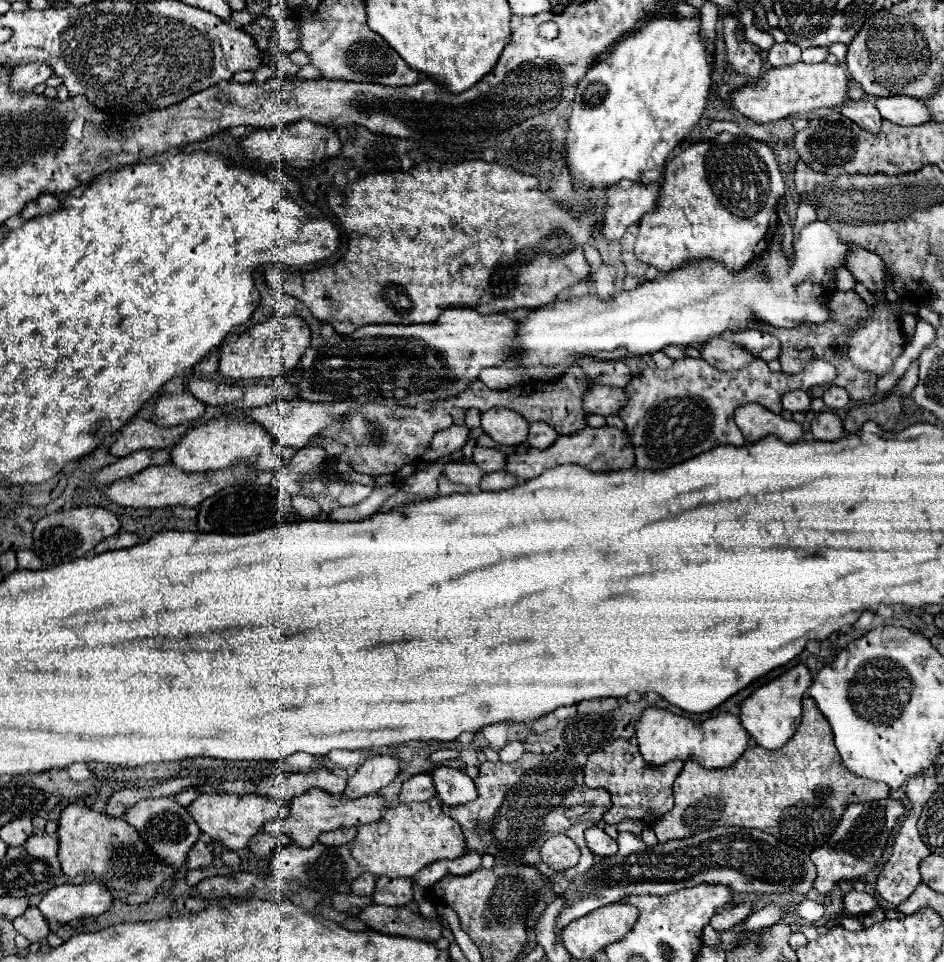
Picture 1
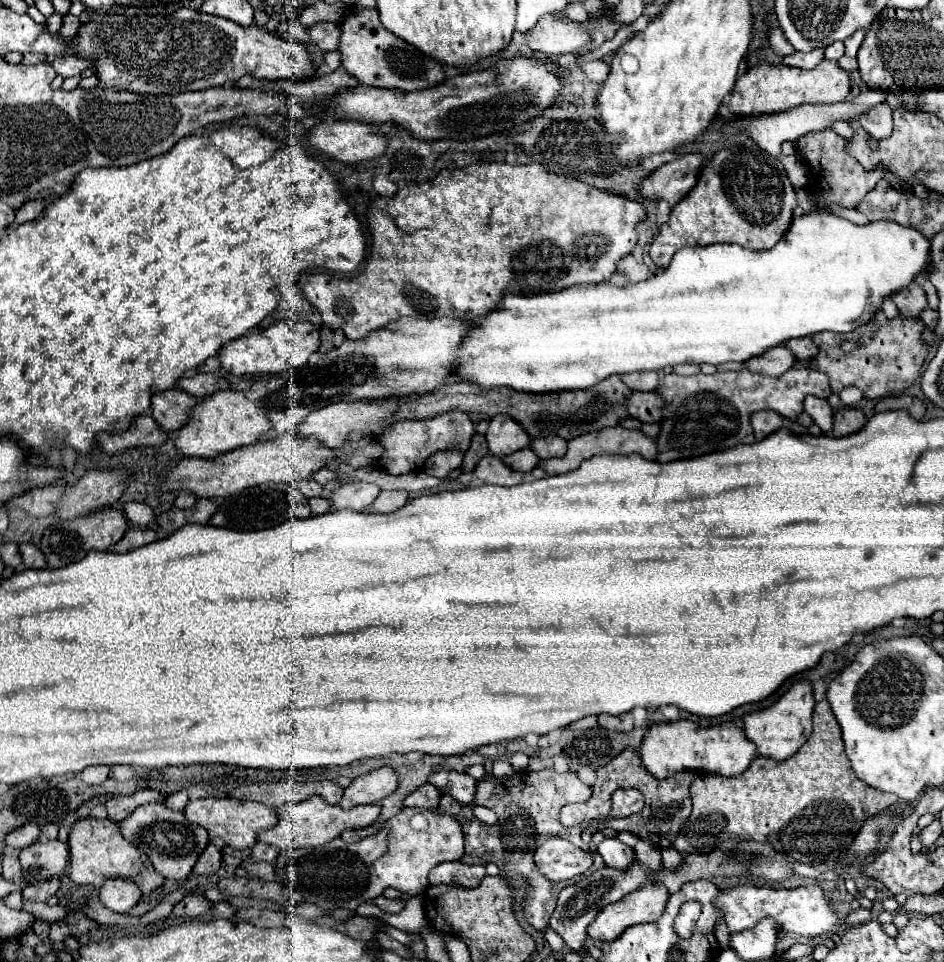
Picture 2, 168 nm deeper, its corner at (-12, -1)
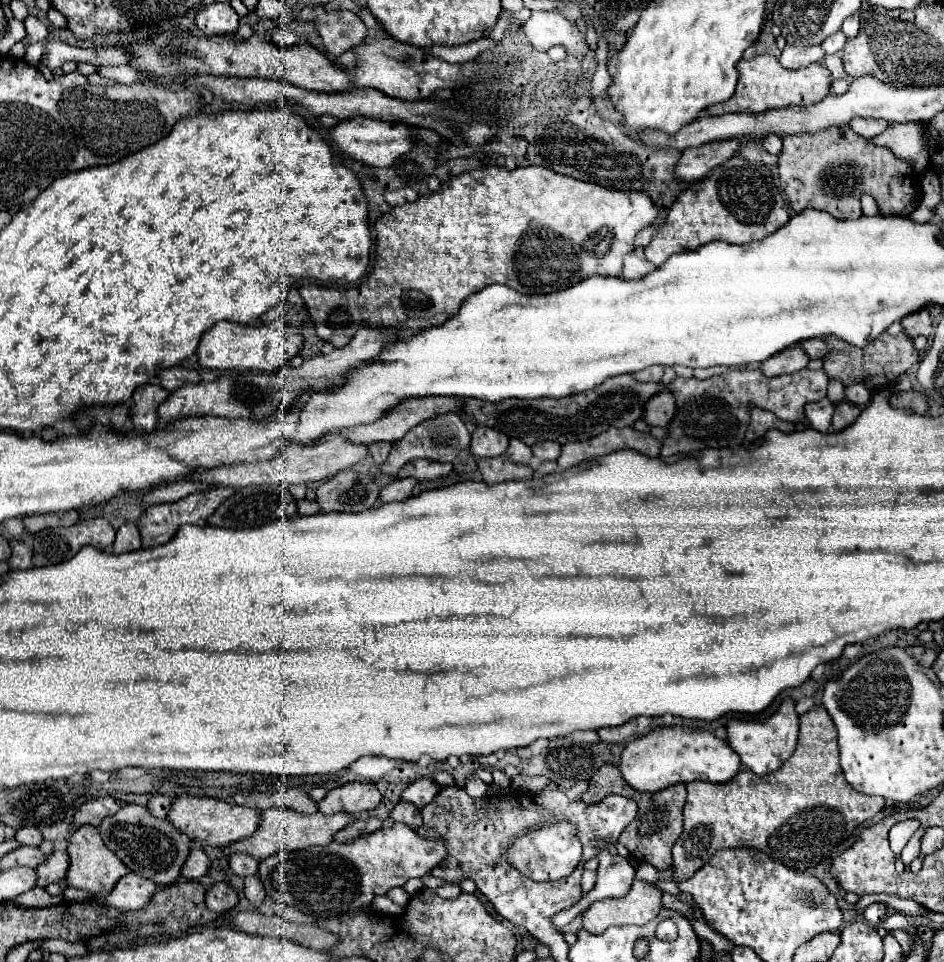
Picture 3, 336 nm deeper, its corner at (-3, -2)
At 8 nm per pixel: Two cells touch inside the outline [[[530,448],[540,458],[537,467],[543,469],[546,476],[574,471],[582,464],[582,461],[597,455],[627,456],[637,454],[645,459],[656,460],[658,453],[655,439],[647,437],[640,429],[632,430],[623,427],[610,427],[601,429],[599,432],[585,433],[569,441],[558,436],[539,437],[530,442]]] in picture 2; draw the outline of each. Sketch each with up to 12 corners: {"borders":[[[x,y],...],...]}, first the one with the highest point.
{"borders":[[[610,427],[568,441],[565,456],[538,461],[548,475],[569,473],[597,455],[656,460],[656,440]],[[539,437],[530,448],[540,460],[565,456],[568,441]]]}

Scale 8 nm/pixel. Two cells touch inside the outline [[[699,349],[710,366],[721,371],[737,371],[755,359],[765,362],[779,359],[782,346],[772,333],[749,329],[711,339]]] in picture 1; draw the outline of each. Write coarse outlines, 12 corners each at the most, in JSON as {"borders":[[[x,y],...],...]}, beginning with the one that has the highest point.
{"borders":[[[770,332],[730,333],[756,359],[779,359],[781,342]],[[728,335],[699,349],[721,371],[740,370],[756,359]]]}

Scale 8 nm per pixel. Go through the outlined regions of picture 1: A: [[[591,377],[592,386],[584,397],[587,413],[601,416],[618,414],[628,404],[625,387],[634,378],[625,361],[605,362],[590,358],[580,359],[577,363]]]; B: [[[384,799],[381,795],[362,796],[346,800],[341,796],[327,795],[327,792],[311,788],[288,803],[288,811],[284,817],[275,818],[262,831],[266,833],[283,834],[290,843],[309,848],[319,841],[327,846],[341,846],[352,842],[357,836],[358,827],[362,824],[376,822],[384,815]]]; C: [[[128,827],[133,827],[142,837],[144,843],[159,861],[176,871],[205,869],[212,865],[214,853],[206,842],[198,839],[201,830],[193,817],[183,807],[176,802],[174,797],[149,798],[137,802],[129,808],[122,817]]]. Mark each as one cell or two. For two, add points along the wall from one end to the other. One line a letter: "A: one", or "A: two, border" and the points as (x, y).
A: two, border (592, 385), (597, 383), (607, 384), (623, 389)
B: two, border (357, 827), (353, 825), (324, 831), (318, 837), (318, 840)
C: two, border (198, 839), (185, 856), (185, 867)

